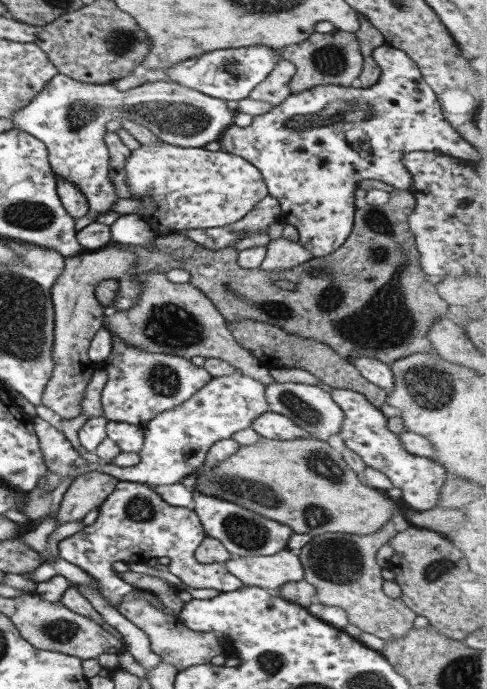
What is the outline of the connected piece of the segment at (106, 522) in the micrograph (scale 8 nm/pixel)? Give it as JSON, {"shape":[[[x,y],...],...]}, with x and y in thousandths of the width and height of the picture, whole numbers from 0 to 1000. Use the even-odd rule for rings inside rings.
{"shape":[[[240,698],[236,710],[226,714],[220,724],[201,736],[199,753],[185,763],[172,763],[164,771],[142,779],[133,779],[117,790],[121,804],[115,811],[133,813],[142,820],[158,821],[175,827],[175,833],[187,833],[191,846],[183,846],[183,853],[195,853],[211,871],[238,882],[257,862],[273,856],[261,845],[253,845],[248,837],[232,829],[232,816],[248,814],[257,819],[296,816],[310,810],[339,808],[347,811],[343,827],[363,836],[376,848],[388,853],[433,853],[452,861],[495,853],[495,843],[466,830],[458,819],[407,819],[396,808],[398,800],[419,779],[419,772],[407,750],[394,743],[392,737],[372,737],[347,734],[326,723],[318,714],[308,711],[308,705],[279,700]]]}

